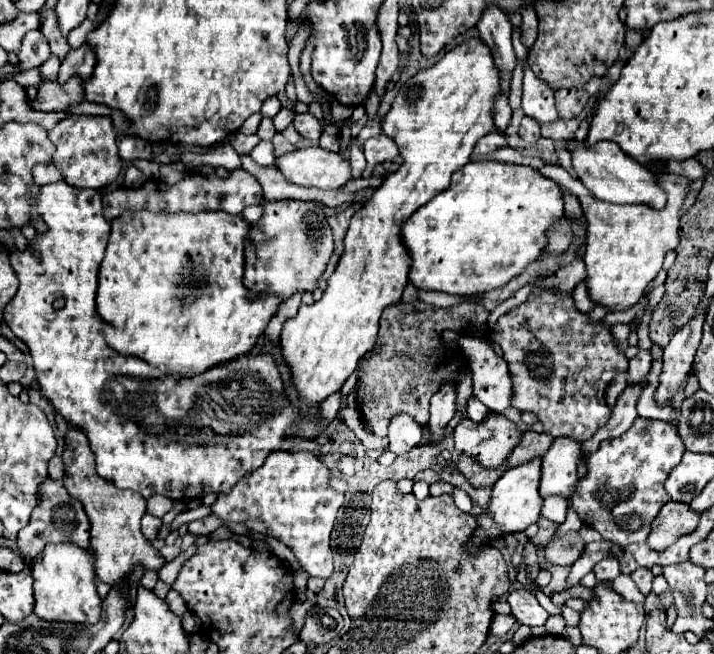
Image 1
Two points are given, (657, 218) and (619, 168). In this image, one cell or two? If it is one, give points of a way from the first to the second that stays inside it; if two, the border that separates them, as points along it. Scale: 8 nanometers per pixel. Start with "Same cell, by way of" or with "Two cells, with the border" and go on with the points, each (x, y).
Two cells, with the border (585, 188), (595, 198), (602, 201), (615, 204), (646, 204), (656, 209), (662, 209), (666, 204), (667, 197), (664, 190), (657, 184), (657, 176)

